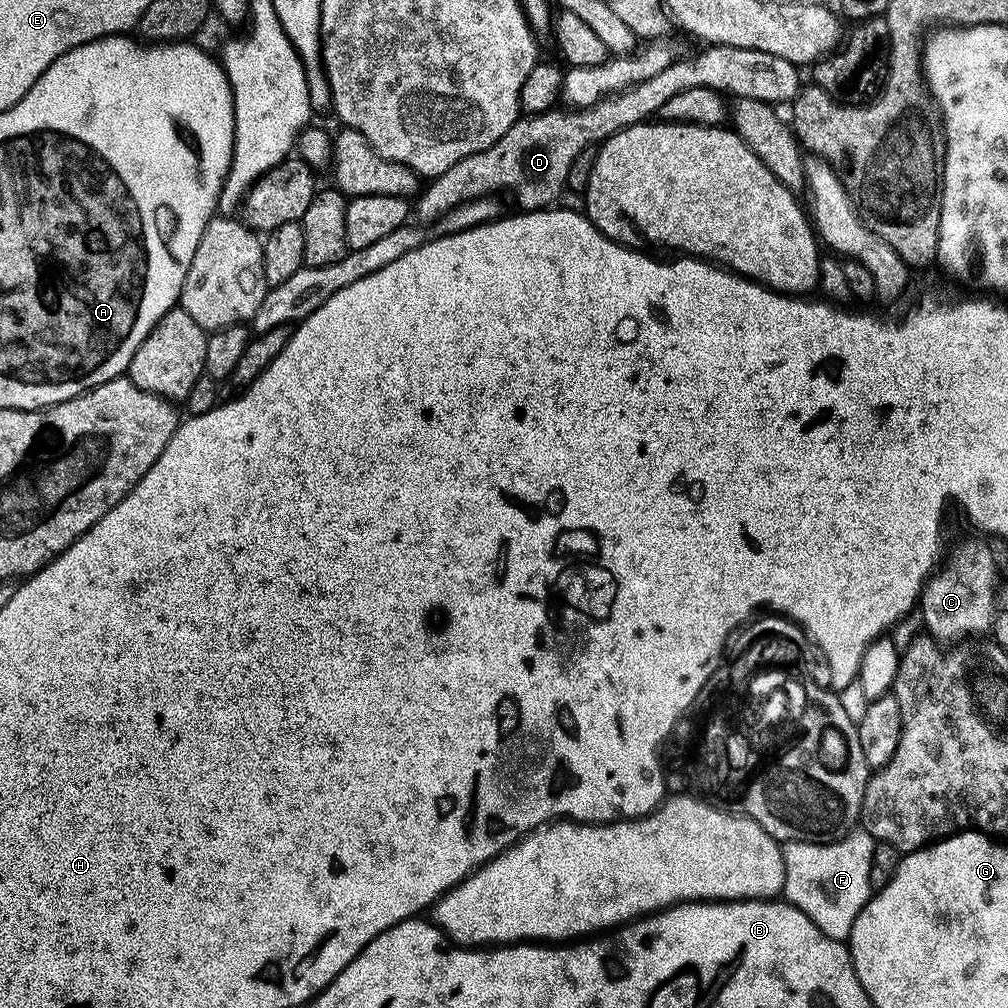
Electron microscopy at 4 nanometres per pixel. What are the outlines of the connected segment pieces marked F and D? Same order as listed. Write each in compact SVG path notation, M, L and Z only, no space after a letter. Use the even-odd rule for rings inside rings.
M853 830L832 844L807 844L793 840L781 847L784 859L783 899L794 905L822 934L844 942L861 910L873 895L870 886L870 858L874 841L869 832Z
M721 44L704 46L701 49L696 57L688 56L685 60L673 59L672 64L666 66L666 70L658 70L658 74L637 79L623 92L606 96L603 100L599 100L597 104L576 106L568 110L572 112L553 110L537 116L521 115L510 126L510 130L506 130L506 134L502 134L502 138L498 138L498 142L494 142L494 146L490 146L478 154L470 154L466 158L454 162L454 166L450 166L450 170L446 170L442 175L431 177L427 181L428 189L425 192L423 189L415 197L415 219L417 216L421 220L421 222L419 221L421 225L435 225L445 212L454 210L454 206L462 206L471 200L492 198L500 194L496 192L504 191L516 192L516 200L521 204L521 209L547 209L549 206L555 205L559 201L556 199L563 192L566 192L570 166L574 162L574 158L578 158L578 154L582 154L582 150L599 145L624 128L651 121L660 112L662 106L666 102L670 102L670 98L674 98L674 94L682 94L682 90L713 88L714 91L721 94L733 92L734 97L741 100L760 100L764 104L773 106L782 101L795 100L797 92L802 87L800 76L796 73L799 72L797 65L786 62L786 58L778 58L774 54L766 54L762 50L727 48Z

